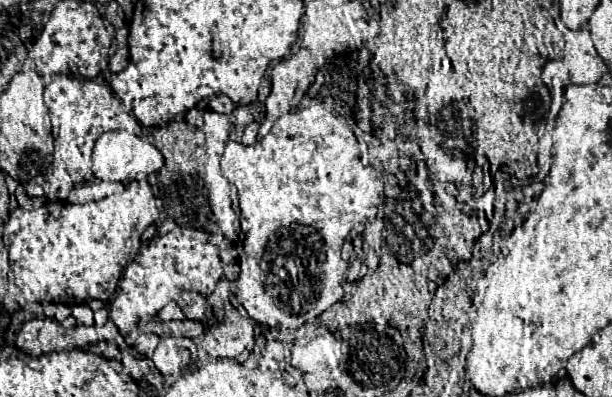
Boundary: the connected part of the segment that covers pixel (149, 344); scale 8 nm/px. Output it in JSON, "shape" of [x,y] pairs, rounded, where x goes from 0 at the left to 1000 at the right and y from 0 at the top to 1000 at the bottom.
{"shape":[[[227,844],[224,859],[221,859],[221,879],[224,879],[230,894],[247,899],[250,879],[257,874],[257,859],[260,859],[257,844]]]}

